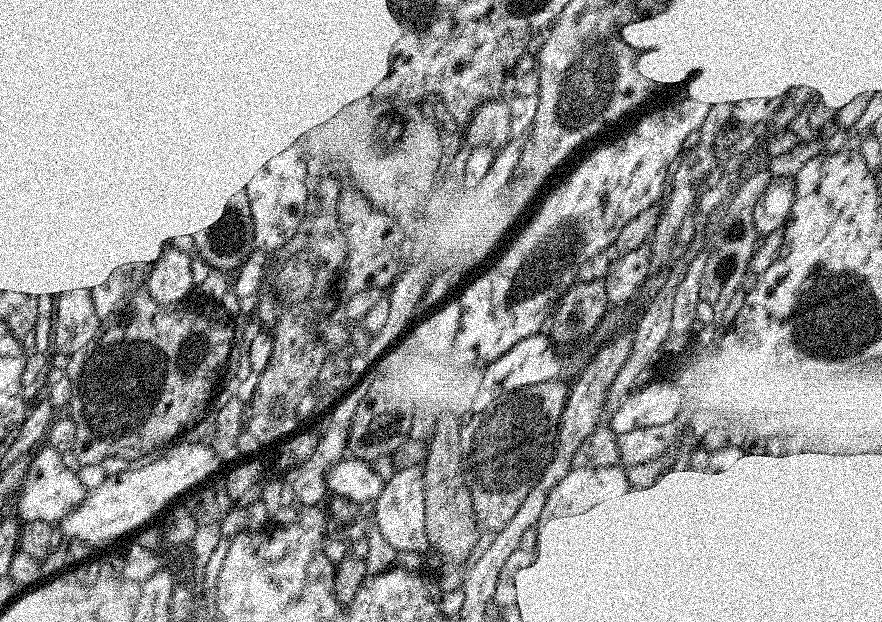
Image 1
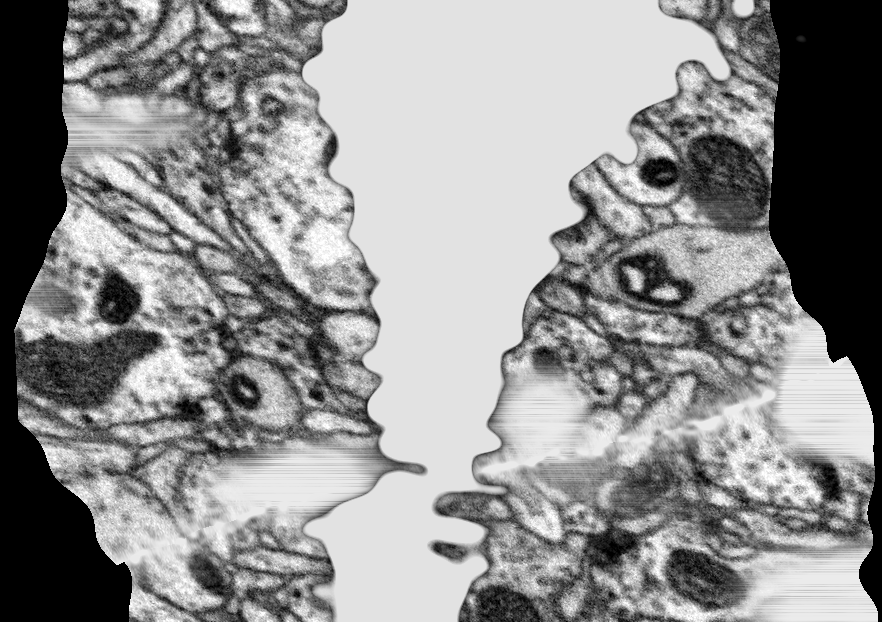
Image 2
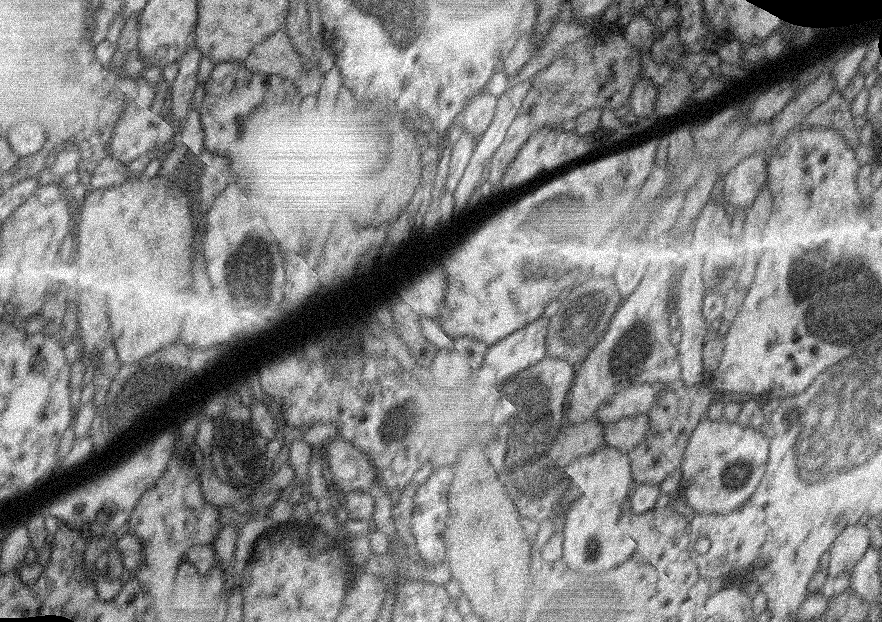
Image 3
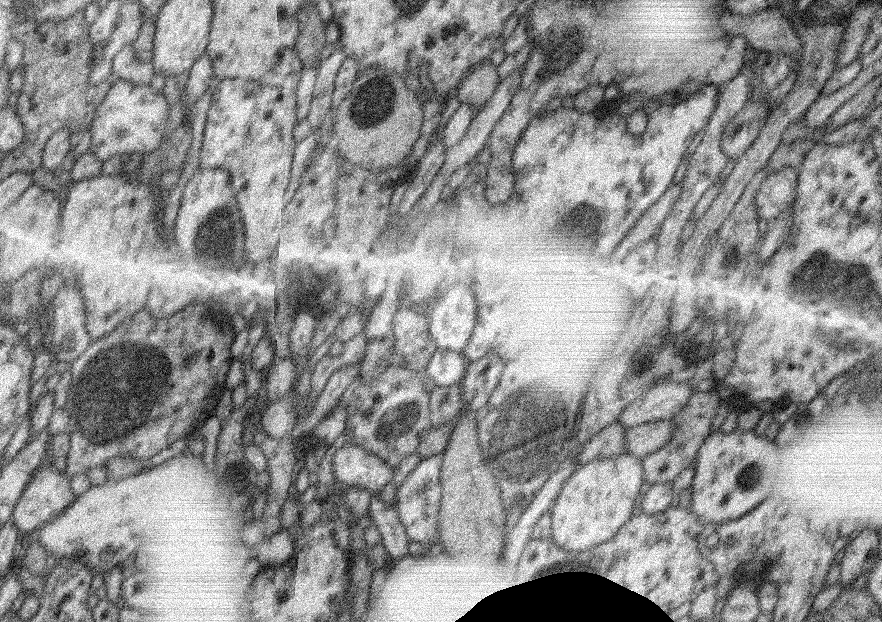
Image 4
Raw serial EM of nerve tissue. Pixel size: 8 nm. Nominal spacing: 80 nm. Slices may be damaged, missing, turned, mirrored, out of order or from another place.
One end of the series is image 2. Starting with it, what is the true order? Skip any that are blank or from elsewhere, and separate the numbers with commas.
2, 3, 4, 1

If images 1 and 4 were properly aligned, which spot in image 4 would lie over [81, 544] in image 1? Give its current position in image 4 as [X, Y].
[78, 552]

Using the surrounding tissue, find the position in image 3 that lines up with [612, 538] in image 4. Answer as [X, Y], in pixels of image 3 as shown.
[625, 561]

